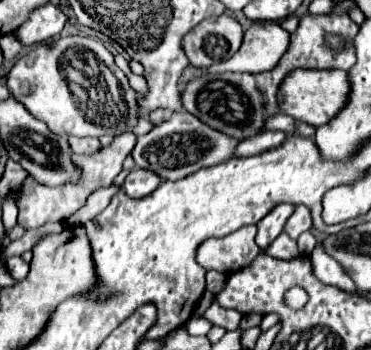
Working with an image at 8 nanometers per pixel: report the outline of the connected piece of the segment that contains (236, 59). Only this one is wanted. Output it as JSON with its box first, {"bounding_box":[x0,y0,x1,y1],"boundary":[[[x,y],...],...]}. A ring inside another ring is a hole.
{"bounding_box":[208,22,290,73],"boundary":[[[254,22],[246,32],[242,46],[230,60],[222,60],[216,66],[210,66],[208,73],[224,72],[268,72],[272,70],[280,56],[288,48],[290,34],[276,22]]]}

